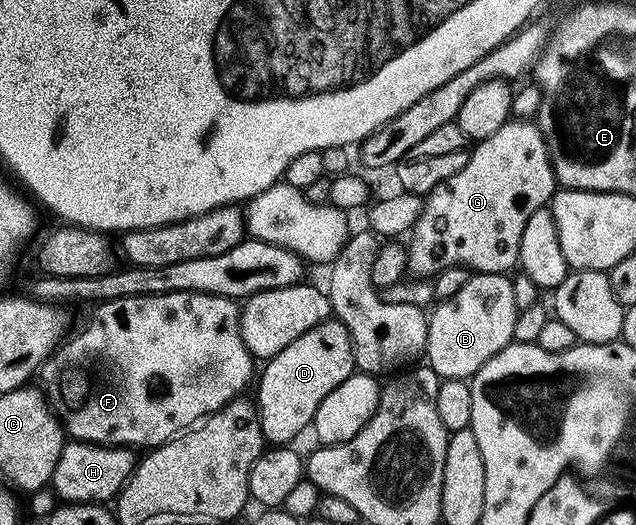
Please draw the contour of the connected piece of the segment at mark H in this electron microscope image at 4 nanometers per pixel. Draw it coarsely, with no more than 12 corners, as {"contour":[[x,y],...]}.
{"contour":[[66,442],[52,490],[71,503],[112,500],[134,452]]}

